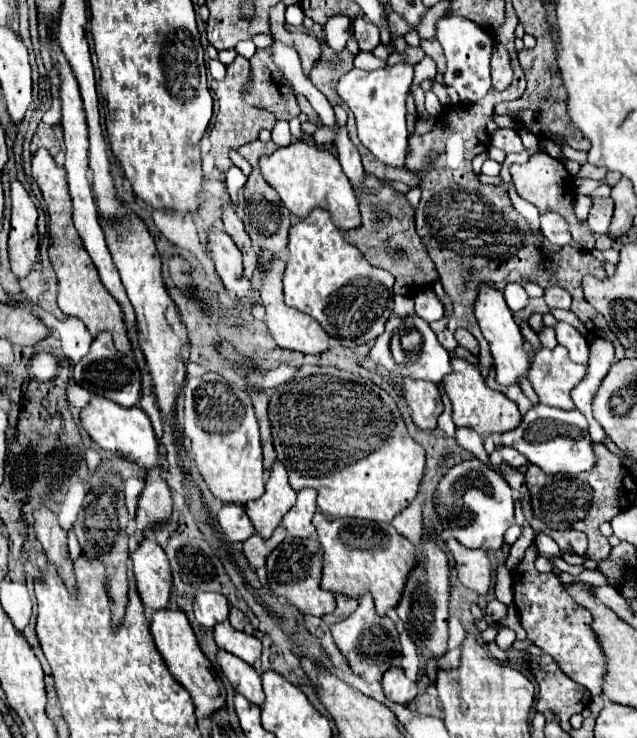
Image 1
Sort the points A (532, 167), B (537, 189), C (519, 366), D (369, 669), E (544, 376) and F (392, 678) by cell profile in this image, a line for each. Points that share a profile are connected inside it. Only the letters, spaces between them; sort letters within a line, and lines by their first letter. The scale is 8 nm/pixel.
A B
C
D
E
F

